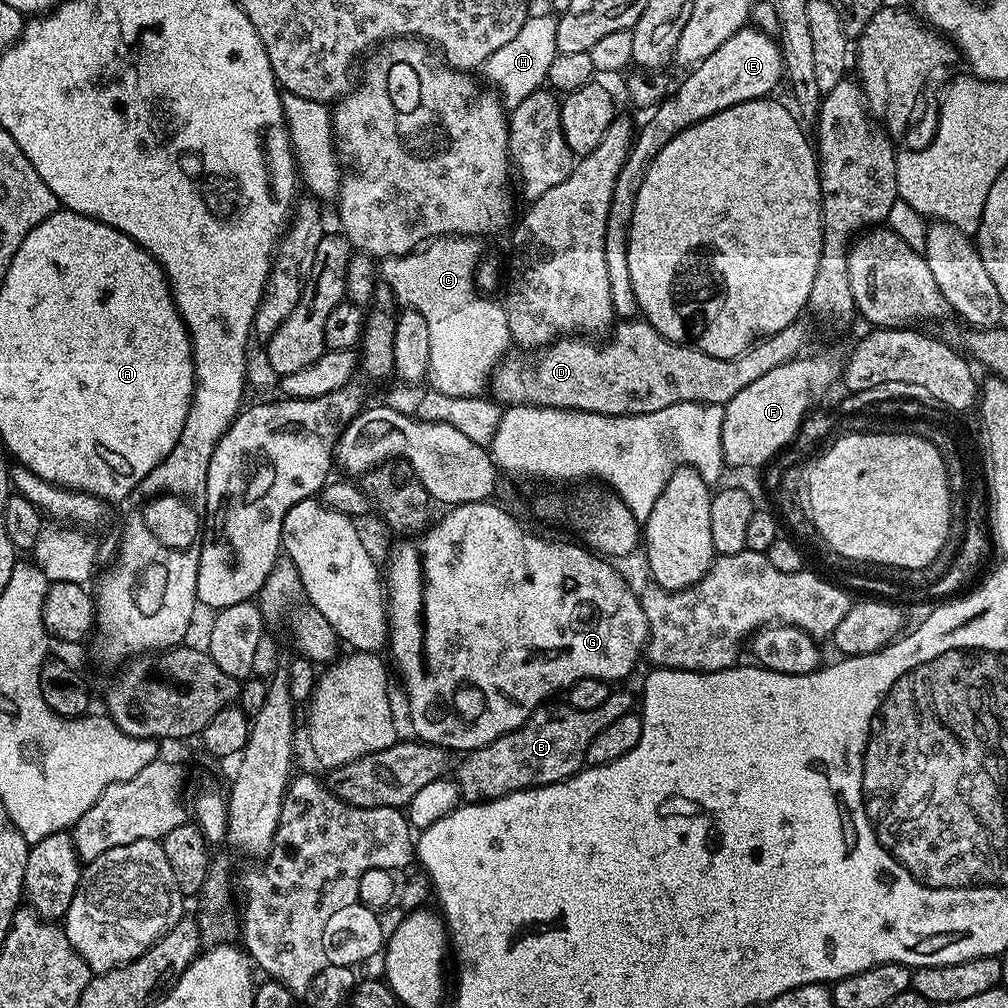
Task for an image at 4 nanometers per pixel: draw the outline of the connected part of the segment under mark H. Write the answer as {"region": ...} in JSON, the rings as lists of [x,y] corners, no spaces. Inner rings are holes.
{"region":[[[529,15],[526,22],[522,22],[522,30],[506,46],[494,50],[490,58],[482,65],[482,73],[489,80],[491,87],[498,93],[505,109],[512,109],[522,102],[522,98],[530,98],[530,94],[541,91],[547,81],[550,62],[556,57],[556,43],[554,38],[558,34],[556,29],[557,17]]]}

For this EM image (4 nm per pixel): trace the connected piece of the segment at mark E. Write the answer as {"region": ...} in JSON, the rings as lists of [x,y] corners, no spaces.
{"region":[[[754,26],[740,28],[722,42],[710,57],[695,65],[684,80],[677,83],[675,91],[665,97],[660,105],[651,111],[651,116],[635,133],[628,158],[615,179],[614,194],[611,195],[610,214],[607,215],[604,249],[606,266],[610,279],[611,302],[617,319],[631,320],[639,315],[630,281],[628,258],[628,228],[632,222],[634,202],[645,177],[645,169],[662,150],[662,146],[682,129],[712,117],[730,106],[742,102],[765,99],[783,79],[783,64],[779,43],[766,32]]]}

